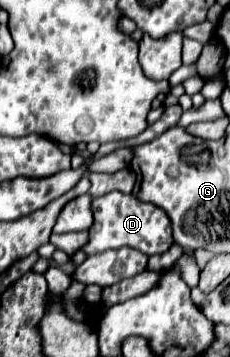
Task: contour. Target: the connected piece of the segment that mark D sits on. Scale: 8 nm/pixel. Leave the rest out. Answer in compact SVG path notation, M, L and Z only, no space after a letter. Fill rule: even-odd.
M109 192L107 196L93 198L93 216L95 222L89 228L89 240L81 248L87 256L121 246L131 246L145 252L147 256L153 256L153 254L163 254L173 244L169 216L161 208L155 208L155 204L135 200L133 194Z

